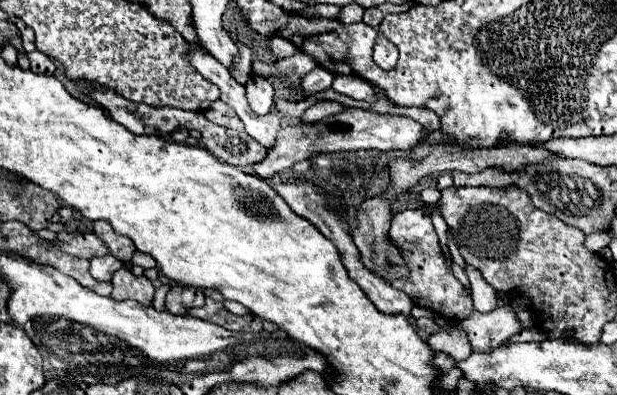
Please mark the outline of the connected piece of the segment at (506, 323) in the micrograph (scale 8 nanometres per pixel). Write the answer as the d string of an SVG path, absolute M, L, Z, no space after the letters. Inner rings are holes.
M511 306L495 308L493 312L481 314L473 312L469 318L457 322L463 330L469 334L469 342L479 352L489 352L491 348L497 348L507 338L519 334L523 326L517 320L517 314Z

